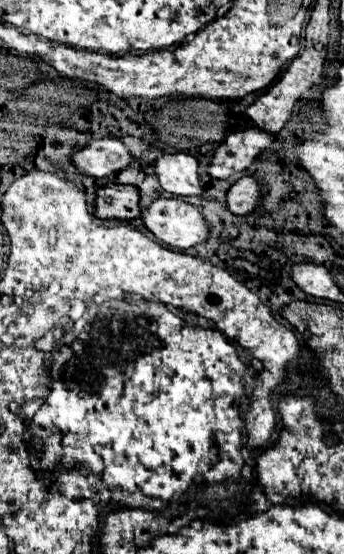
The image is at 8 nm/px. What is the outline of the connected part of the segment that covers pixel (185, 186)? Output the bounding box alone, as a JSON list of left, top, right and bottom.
[155,154,205,196]

